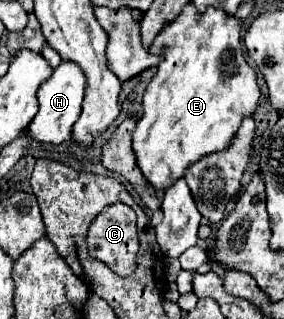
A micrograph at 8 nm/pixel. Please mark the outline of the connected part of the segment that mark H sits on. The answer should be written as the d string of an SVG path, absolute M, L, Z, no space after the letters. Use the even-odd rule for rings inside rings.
M63 60L53 70L51 78L45 80L43 86L39 88L39 112L31 120L31 126L29 126L33 140L49 142L49 144L61 144L61 142L69 140L73 124L77 122L81 108L83 108L85 90L87 90L87 78L85 78L83 70L79 68L79 64L71 62L71 60Z

